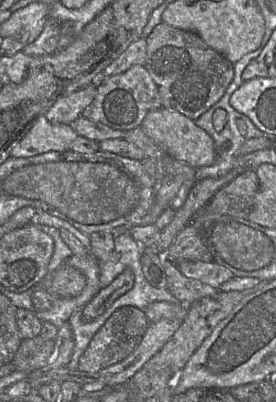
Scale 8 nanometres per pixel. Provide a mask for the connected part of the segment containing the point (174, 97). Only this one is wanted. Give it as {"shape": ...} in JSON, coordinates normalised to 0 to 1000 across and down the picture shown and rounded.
{"shape":[[[580,57],[529,97],[525,169],[569,214],[587,266],[641,276],[692,299],[717,296],[790,254],[848,194],[848,157],[761,119],[714,85]]]}

